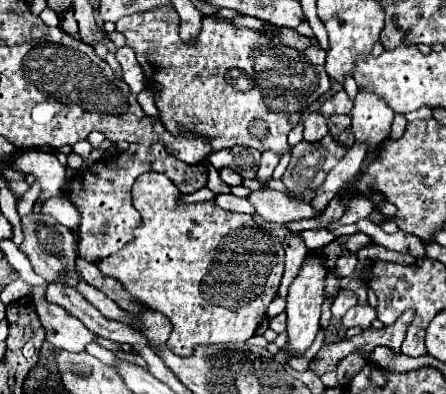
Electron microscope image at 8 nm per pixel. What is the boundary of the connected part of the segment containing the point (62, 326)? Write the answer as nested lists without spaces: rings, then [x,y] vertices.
[[[35,287],[29,295],[35,299],[35,309],[47,331],[47,341],[53,347],[67,351],[85,351],[89,343],[97,343],[99,337],[89,331],[79,319],[69,315],[63,307],[51,305],[45,299],[45,287]]]

